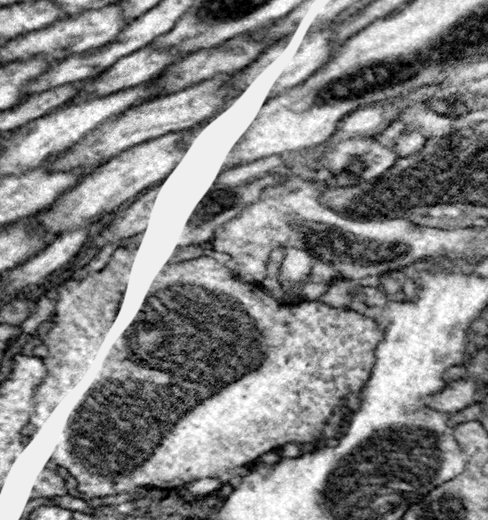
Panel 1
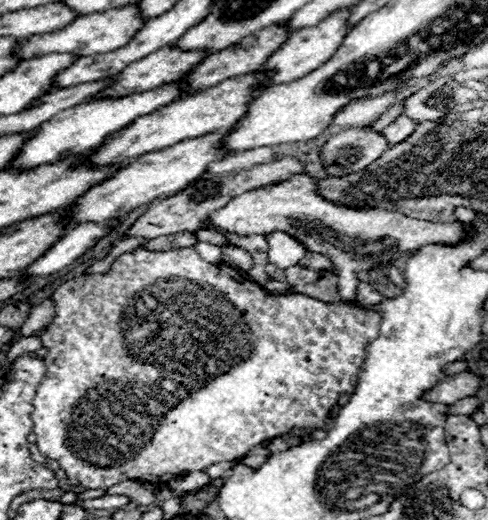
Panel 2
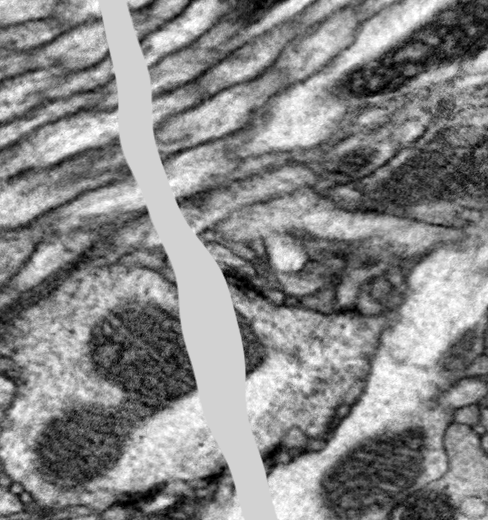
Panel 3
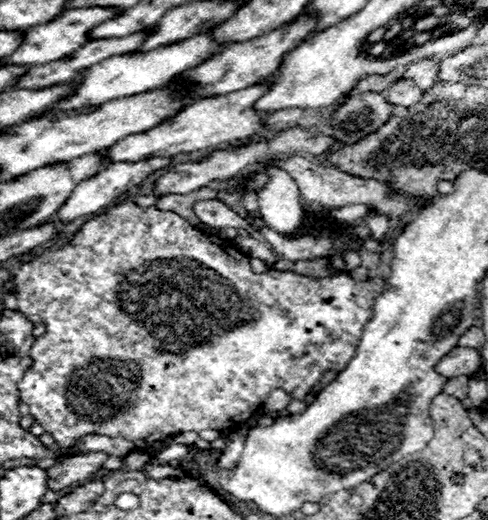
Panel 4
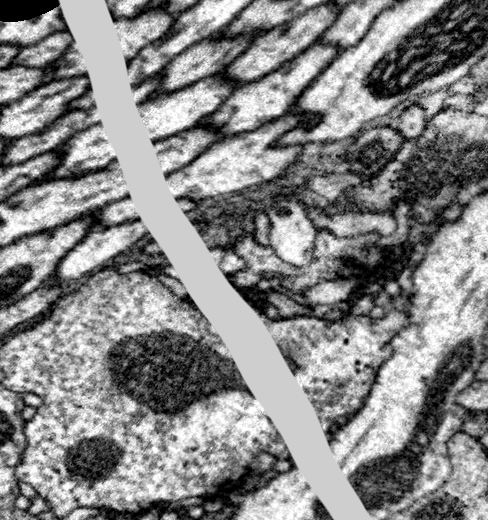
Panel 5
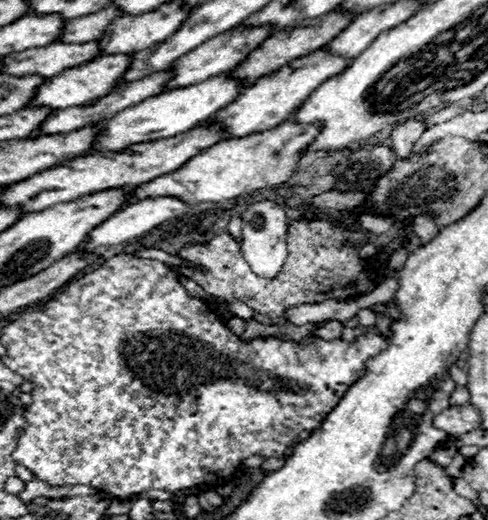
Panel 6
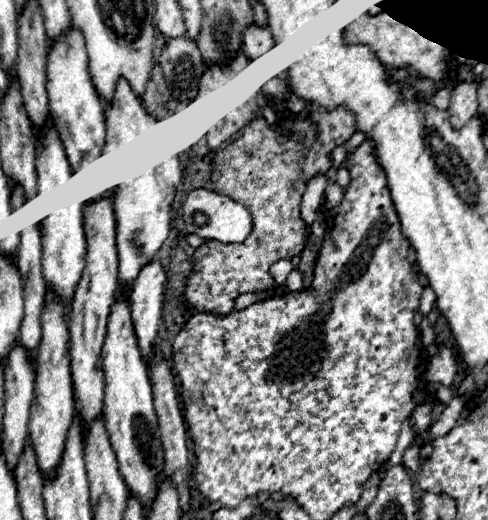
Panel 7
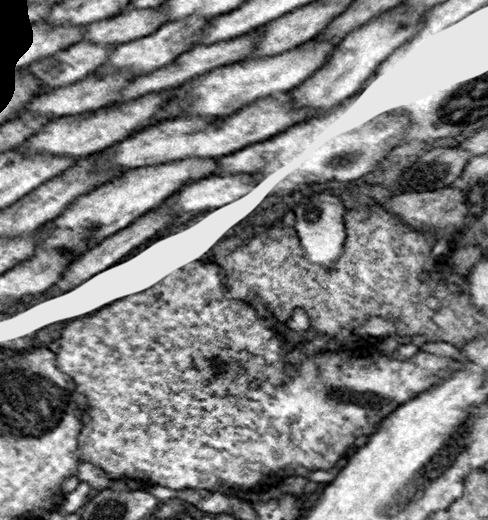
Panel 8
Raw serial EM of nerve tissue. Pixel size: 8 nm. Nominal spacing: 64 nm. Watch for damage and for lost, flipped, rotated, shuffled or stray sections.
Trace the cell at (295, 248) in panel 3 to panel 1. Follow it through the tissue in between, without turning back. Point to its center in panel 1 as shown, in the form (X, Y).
(296, 268)

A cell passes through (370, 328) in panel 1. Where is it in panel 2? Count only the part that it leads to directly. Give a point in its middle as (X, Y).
(168, 364)

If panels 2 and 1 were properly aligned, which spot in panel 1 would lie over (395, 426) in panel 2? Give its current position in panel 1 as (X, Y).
(407, 434)

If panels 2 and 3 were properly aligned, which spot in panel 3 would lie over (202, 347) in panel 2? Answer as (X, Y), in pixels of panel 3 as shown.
(162, 368)

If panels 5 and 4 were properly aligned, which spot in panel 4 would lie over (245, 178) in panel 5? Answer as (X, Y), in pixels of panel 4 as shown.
(237, 131)

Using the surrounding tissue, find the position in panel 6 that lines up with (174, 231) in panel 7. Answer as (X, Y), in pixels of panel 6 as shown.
(234, 201)

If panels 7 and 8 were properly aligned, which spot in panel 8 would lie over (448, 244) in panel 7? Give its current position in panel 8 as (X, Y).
(383, 471)

